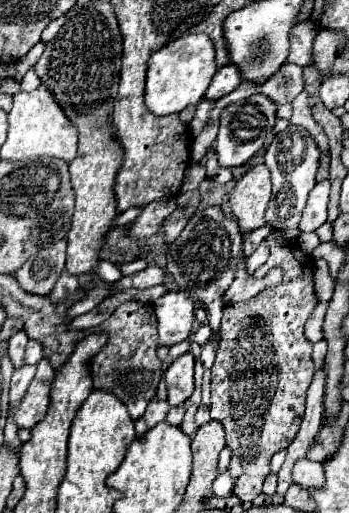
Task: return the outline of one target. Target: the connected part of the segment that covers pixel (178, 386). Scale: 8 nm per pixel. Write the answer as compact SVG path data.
M191 352L171 362L171 366L165 372L165 382L169 392L167 402L171 406L183 404L193 394L193 354Z

